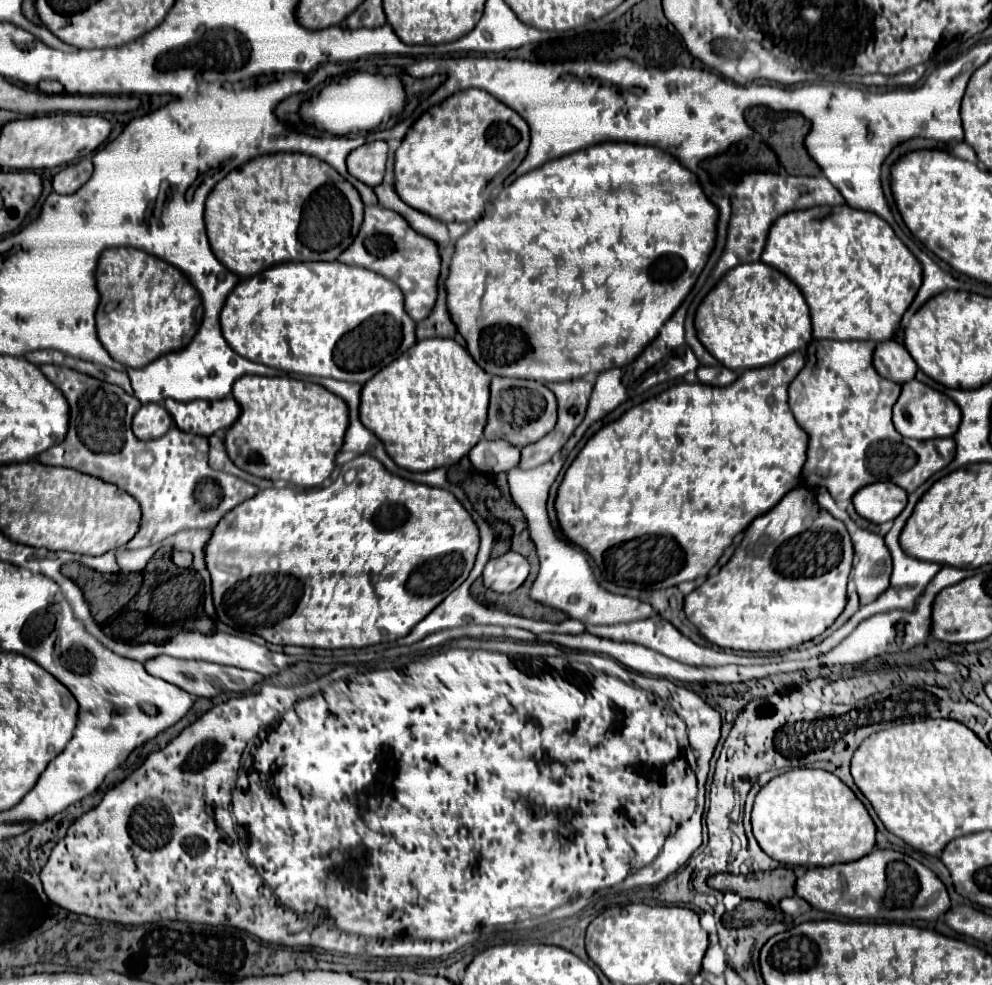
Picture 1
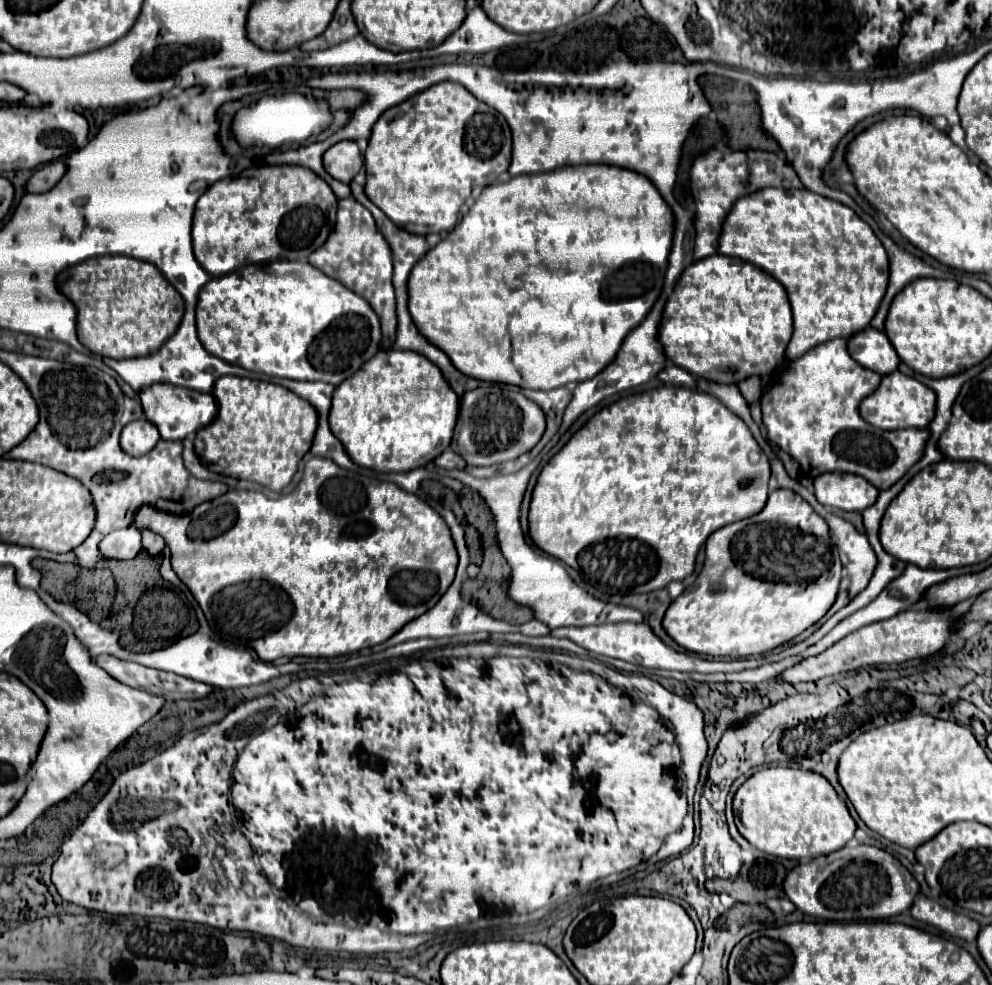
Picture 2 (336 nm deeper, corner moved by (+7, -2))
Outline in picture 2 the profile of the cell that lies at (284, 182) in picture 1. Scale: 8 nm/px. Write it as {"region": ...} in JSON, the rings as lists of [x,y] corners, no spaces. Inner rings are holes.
{"region":[[[257,166],[235,178],[215,182],[197,202],[193,216],[193,250],[197,262],[211,276],[225,276],[241,266],[265,260],[307,260],[325,244],[335,228],[337,196],[313,170],[301,166]]]}

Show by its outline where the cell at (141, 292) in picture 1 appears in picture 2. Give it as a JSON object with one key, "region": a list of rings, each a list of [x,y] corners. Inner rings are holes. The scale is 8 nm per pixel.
{"region":[[[97,256],[57,276],[61,292],[77,306],[79,342],[99,356],[129,358],[157,352],[179,328],[185,312],[181,294],[151,264],[129,256]]]}

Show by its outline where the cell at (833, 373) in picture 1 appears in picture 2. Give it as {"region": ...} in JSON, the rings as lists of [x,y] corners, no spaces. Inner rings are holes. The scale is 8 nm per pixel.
{"region":[[[835,338],[833,342],[823,342],[809,350],[809,354],[799,360],[789,362],[785,368],[777,370],[769,392],[761,398],[761,420],[765,426],[767,440],[779,450],[787,452],[801,466],[801,474],[807,478],[817,478],[825,472],[849,472],[867,478],[879,490],[889,490],[897,480],[901,480],[907,470],[921,460],[925,444],[929,440],[929,430],[877,430],[869,426],[859,414],[859,404],[867,394],[873,394],[881,384],[881,376],[857,364],[847,352],[847,340]]]}

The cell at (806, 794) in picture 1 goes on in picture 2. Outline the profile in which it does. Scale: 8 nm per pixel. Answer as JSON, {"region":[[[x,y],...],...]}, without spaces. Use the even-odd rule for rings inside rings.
{"region":[[[765,768],[755,772],[735,794],[733,812],[737,828],[745,840],[749,840],[757,850],[777,856],[777,858],[817,858],[819,854],[829,854],[841,850],[855,834],[857,826],[851,818],[847,804],[837,796],[827,778],[817,772],[805,772],[797,768]]]}

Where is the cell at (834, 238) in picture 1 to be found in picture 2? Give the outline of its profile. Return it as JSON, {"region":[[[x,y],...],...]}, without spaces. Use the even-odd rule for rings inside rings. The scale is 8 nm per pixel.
{"region":[[[767,188],[749,198],[741,198],[725,220],[721,234],[721,254],[741,258],[773,278],[777,278],[791,302],[793,310],[793,338],[787,346],[787,358],[797,360],[813,346],[833,338],[851,338],[865,330],[879,310],[881,298],[889,284],[889,254],[875,232],[849,206],[817,196],[809,190],[781,190]]]}

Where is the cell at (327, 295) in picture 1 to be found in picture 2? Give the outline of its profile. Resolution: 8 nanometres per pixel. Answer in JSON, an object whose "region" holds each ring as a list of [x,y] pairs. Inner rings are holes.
{"region":[[[261,262],[225,278],[211,278],[199,294],[197,334],[205,350],[229,364],[291,380],[321,380],[339,386],[381,352],[381,320],[365,298],[309,262]]]}

